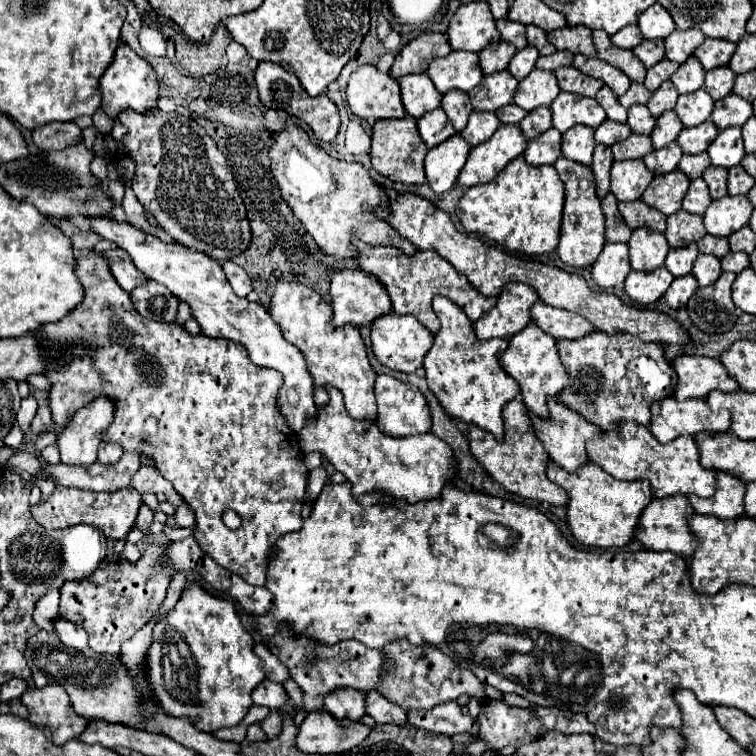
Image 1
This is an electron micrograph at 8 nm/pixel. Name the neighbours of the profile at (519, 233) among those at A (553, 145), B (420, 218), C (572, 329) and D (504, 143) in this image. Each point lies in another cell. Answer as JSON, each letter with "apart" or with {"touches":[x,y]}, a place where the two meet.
{"A":{"touches":[535,165]},"B":{"touches":[499,246]},"C":"apart","D":{"touches":[496,174]}}

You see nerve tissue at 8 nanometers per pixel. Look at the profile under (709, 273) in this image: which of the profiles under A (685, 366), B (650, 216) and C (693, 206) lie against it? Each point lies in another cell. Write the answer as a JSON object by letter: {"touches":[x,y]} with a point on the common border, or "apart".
{"A":"apart","B":"apart","C":"apart"}

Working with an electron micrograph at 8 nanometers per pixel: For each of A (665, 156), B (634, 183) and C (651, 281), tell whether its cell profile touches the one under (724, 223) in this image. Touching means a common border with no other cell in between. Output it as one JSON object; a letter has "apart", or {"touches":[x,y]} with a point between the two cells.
{"A":"apart","B":"apart","C":"apart"}

